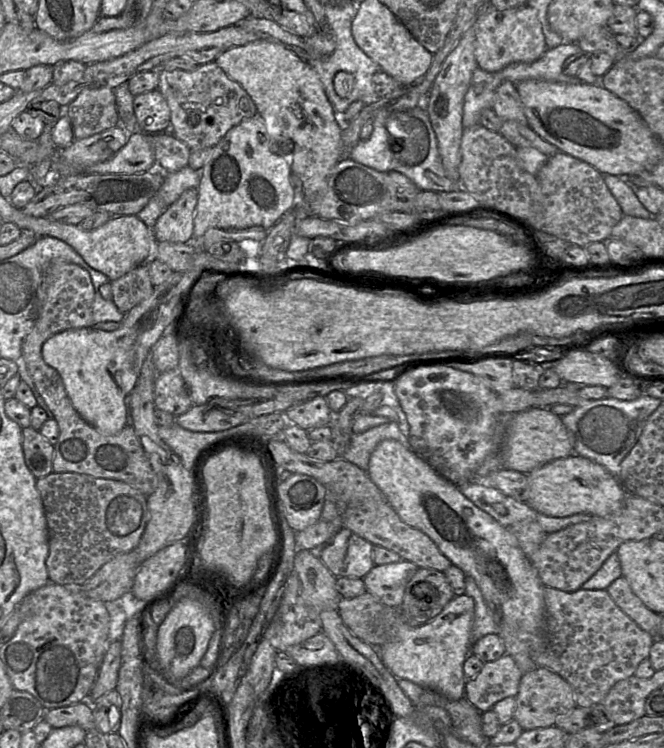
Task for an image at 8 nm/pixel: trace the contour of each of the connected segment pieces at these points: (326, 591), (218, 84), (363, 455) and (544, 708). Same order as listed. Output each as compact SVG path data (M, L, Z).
M322 548L299 549L294 558L294 571L301 583L301 596L306 604L319 611L338 610L342 598L336 589L336 578L320 559Z
M215 61L199 64L195 70L158 70L157 90L166 99L170 108L170 131L190 149L212 148L235 125L255 116L257 108L246 90L232 80Z
M390 421L352 435L343 458L367 471L369 459L374 448L383 440L392 439L405 447L410 447L408 438L396 422Z
M536 668L524 673L515 698L514 720L523 730L555 726L559 716L577 707L571 685L560 675L547 668Z

